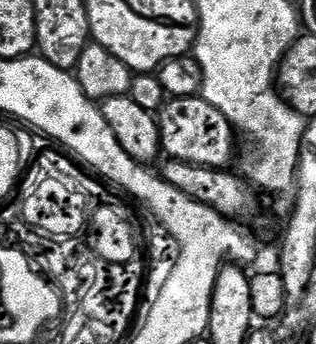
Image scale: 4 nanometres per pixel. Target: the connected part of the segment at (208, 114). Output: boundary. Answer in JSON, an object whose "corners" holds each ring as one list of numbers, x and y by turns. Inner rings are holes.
{"corners":[[187,95,181,99,172,97,158,112,160,125,160,146,169,159,189,163,192,166,224,169,238,151,238,132,231,121,222,117,214,105,205,103,203,98]]}

